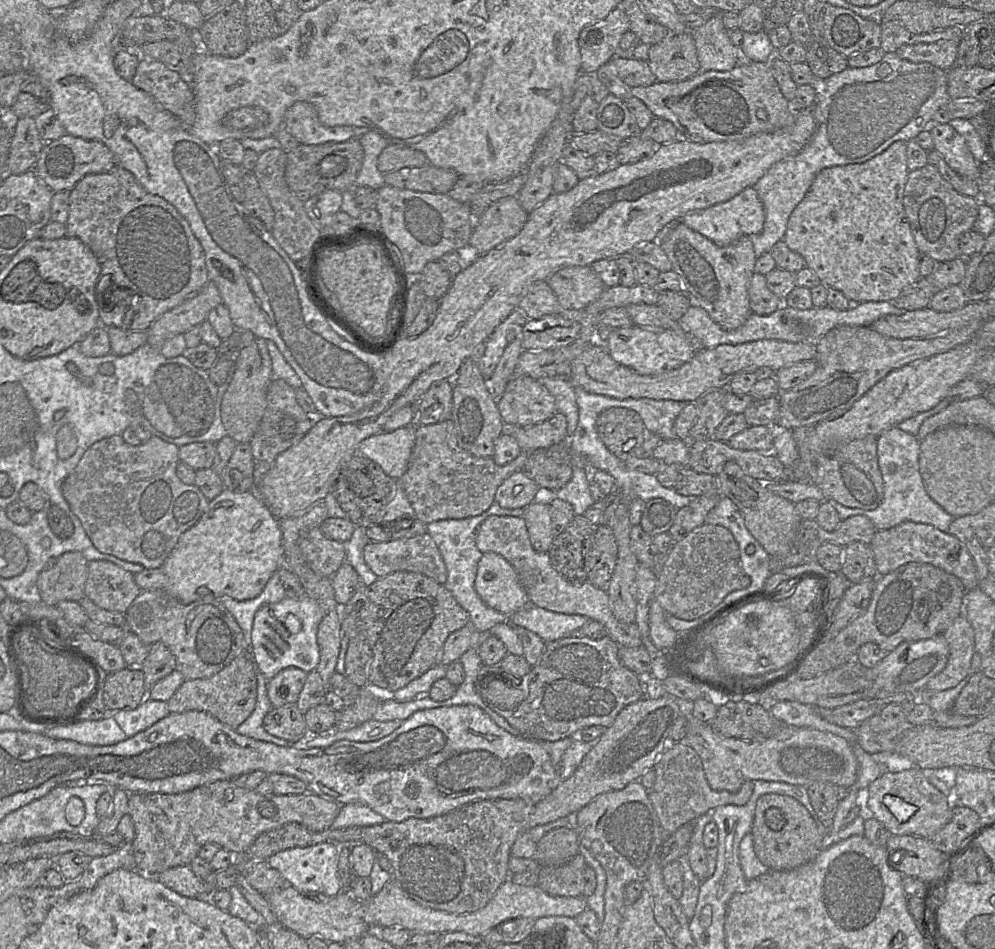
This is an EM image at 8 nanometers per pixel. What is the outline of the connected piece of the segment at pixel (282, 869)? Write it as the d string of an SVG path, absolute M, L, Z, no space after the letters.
M321 842L307 847L294 847L271 855L266 861L276 869L289 884L301 891L320 892L335 896L342 892L338 877L339 846L332 842Z

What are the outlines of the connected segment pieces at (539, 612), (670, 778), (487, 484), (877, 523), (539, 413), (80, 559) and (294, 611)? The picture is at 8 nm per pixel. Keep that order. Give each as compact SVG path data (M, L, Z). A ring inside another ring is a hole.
M529 601L524 608L509 617L512 626L520 626L534 632L545 643L569 637L588 621L589 619L582 615L552 612Z
M684 741L669 743L653 767L655 769L655 782L648 791L648 796L664 832L664 840L680 826L687 822L693 822L694 819L705 814L708 810L714 810L718 806L728 804L745 805L753 792L754 781L751 780L745 781L736 792L712 789L705 776L699 755Z
M451 419L433 425L416 426L415 445L408 469L396 482L404 490L414 509L416 518L425 524L439 520L478 516L493 504L495 493L502 482L512 473L522 470L530 453L521 451L514 460L499 466L491 457L476 457L461 449L458 446Z
M892 427L877 436L878 465L884 484L884 497L874 510L849 508L836 501L829 501L836 509L841 520L861 515L869 518L877 531L888 530L905 521L930 524L944 533L948 533L955 517L948 514L928 495L919 472L920 441L916 436L897 427Z
M527 375L513 376L503 393L497 399L504 430L507 427L528 427L543 422L557 413L555 400L540 381Z
M77 551L65 552L56 558L51 568L43 569L37 578L41 601L56 606L61 601L76 601L85 597L89 561Z
M306 594L298 598L285 597L280 602L262 606L255 613L251 651L258 671L266 680L288 667L297 667L306 673L317 668L320 661L317 632L323 617L322 606Z

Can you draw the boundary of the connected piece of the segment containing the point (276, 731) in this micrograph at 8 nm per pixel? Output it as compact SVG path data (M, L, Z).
M296 703L272 707L263 718L263 727L271 735L297 742L308 733L304 714Z

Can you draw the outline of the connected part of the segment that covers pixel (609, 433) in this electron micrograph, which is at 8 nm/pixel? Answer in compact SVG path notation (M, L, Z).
M621 407L602 411L596 419L595 428L605 447L621 460L634 456L647 432L637 412Z

